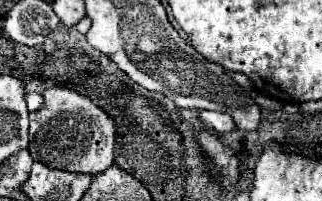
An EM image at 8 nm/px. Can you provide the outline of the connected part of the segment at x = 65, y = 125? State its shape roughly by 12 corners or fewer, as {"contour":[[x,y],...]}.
{"contour":[[48,86],[30,154],[68,172],[114,164],[116,126],[90,98]]}

